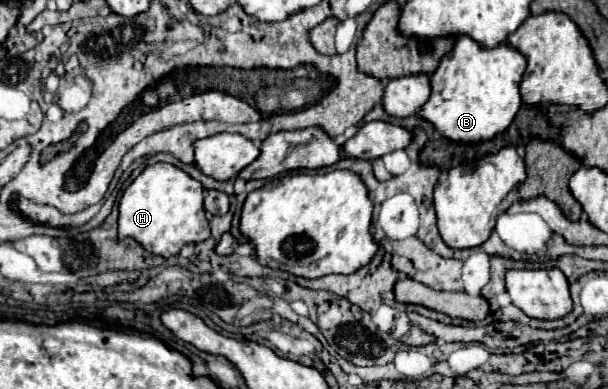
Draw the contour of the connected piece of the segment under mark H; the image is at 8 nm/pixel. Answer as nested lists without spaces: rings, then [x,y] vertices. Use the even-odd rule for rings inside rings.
[[[155,163],[123,191],[119,201],[119,231],[117,237],[135,239],[153,255],[173,257],[187,243],[199,243],[209,237],[209,221],[203,209],[203,185],[169,163]]]

